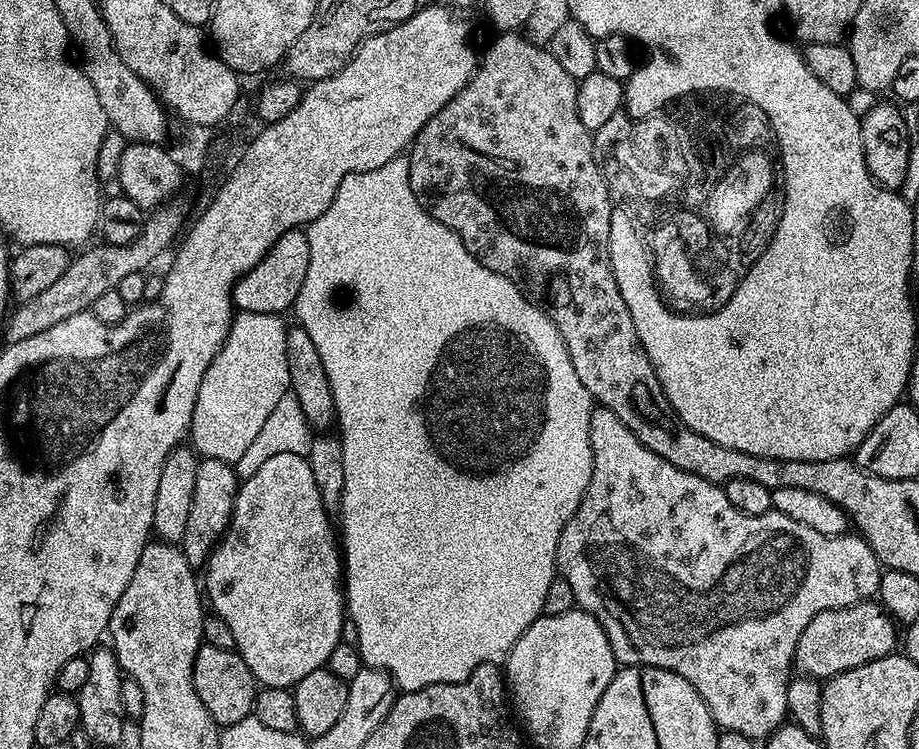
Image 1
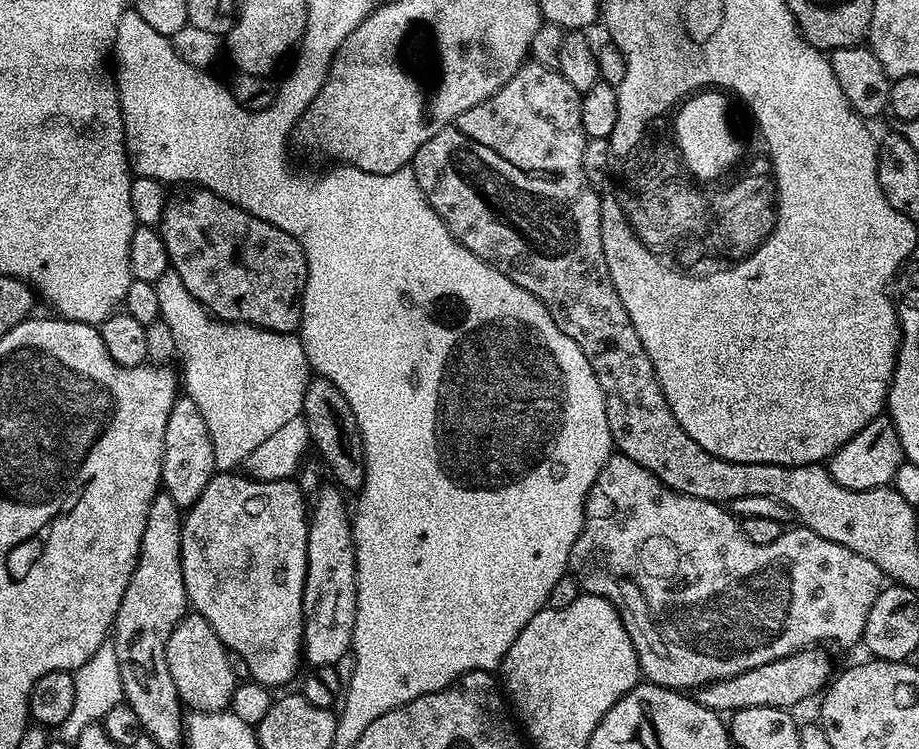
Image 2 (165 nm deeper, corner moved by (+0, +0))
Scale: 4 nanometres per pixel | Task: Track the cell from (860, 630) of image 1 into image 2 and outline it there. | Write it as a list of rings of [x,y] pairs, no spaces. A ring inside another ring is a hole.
[[[824,646],[803,648],[801,652],[763,664],[754,670],[746,670],[742,674],[734,674],[725,680],[715,680],[704,684],[701,688],[695,689],[694,698],[702,706],[706,706],[717,714],[731,714],[740,708],[750,706],[795,709],[795,704],[802,703],[807,696],[815,697],[829,683],[833,672],[832,660],[828,657],[828,652],[829,649]]]

